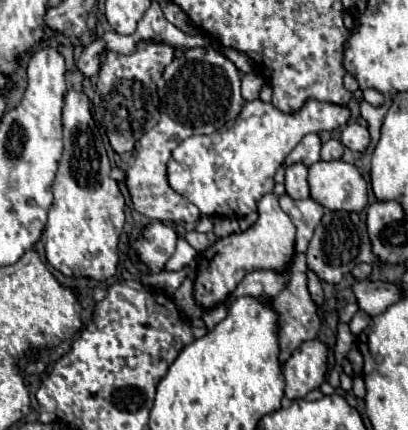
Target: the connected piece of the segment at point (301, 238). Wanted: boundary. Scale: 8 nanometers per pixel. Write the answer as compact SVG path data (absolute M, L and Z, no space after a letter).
M283 195L279 199L279 203L281 203L281 209L291 217L293 225L297 227L295 251L305 253L307 245L313 237L313 231L315 231L315 227L319 225L319 221L323 217L323 207L319 203L315 203L313 199L293 201L289 195Z

